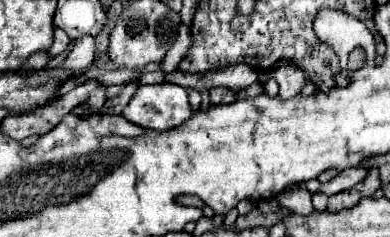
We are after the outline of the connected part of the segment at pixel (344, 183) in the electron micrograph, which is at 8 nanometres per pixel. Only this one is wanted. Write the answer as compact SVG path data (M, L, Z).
M346 168L346 170L342 170L336 178L332 178L330 182L320 184L318 192L326 194L326 196L332 196L332 194L338 194L338 192L342 192L342 190L348 190L348 188L352 188L354 184L362 182L364 176L366 176L366 172L368 172L366 168Z

